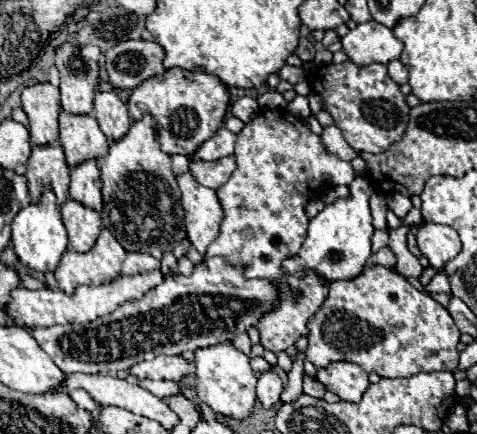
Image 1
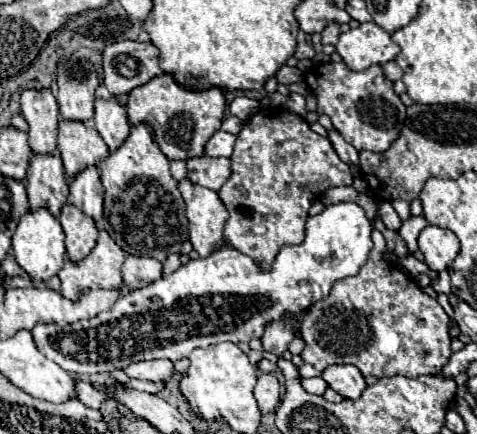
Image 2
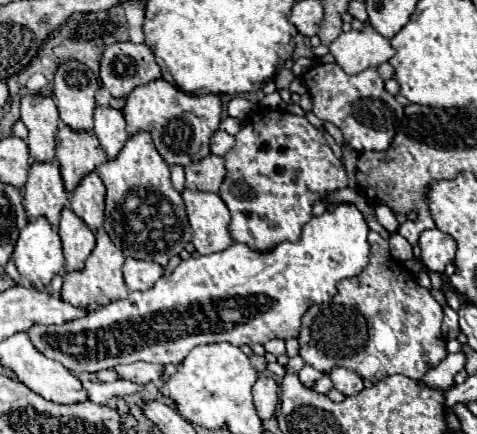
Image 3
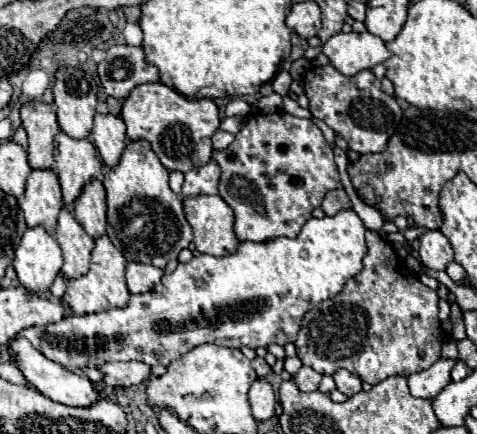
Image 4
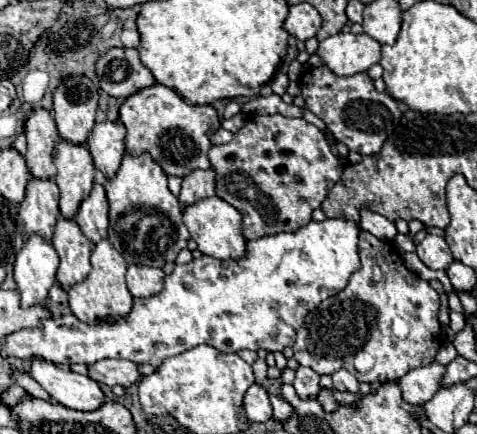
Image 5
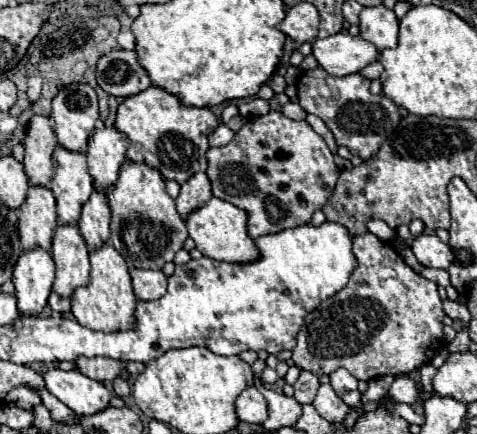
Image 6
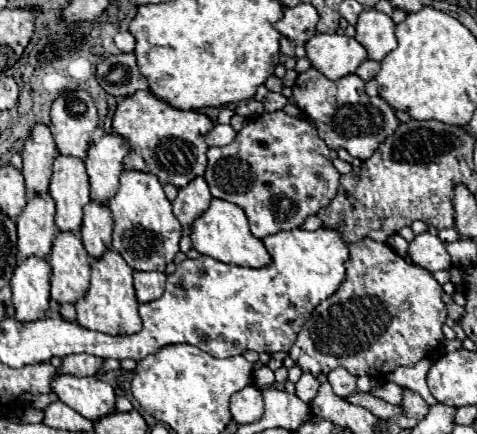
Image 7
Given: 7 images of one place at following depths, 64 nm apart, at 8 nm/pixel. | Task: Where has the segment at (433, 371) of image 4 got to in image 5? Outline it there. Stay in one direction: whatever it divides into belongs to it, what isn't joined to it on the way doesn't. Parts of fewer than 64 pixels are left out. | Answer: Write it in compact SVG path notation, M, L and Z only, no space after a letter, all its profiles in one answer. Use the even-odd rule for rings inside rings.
M438 362L408 372L406 376L400 378L404 400L408 400L410 404L424 404L432 400L432 396L440 388L444 374L446 374L446 366Z

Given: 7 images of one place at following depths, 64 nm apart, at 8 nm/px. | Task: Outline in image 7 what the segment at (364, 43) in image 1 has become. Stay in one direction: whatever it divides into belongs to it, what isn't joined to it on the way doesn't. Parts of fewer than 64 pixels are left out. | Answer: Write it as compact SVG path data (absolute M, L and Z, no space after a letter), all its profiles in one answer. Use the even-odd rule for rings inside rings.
M316 34L306 42L306 56L324 76L338 80L354 74L356 68L368 60L368 50L346 34Z

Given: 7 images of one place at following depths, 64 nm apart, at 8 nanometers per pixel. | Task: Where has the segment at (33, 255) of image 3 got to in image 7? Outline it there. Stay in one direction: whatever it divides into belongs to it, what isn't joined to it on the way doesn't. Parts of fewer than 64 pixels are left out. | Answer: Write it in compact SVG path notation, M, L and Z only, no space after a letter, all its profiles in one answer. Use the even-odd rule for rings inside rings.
M30 256L22 260L12 276L12 304L14 318L20 322L44 318L50 300L52 268L46 258Z

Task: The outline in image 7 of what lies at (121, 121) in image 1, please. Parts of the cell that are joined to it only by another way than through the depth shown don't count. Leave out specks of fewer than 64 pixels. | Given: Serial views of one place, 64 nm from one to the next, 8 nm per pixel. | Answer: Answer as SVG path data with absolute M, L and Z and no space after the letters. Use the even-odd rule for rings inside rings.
M102 134L88 148L86 170L90 176L90 196L108 202L118 192L122 160L128 154L128 140L118 134Z

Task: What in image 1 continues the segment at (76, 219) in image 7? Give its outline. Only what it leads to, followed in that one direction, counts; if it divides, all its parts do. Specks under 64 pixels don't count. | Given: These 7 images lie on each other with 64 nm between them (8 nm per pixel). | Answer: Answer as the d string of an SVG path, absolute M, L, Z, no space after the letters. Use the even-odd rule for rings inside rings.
M60 112L60 144L66 154L68 166L76 166L88 158L108 154L110 142L90 114Z

